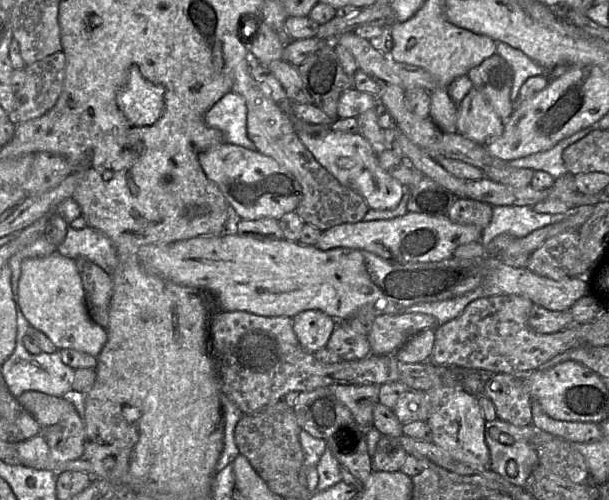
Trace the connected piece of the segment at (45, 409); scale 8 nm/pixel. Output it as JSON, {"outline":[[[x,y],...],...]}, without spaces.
{"outline":[[[29,390],[16,398],[41,425],[47,427],[59,422],[66,414],[76,409],[74,396],[52,396]]]}

